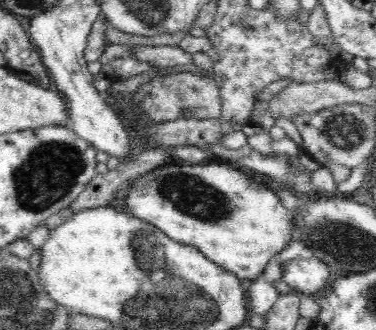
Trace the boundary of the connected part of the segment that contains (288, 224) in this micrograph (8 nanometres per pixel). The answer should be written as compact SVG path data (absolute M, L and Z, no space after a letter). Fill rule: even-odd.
M178 161L167 164L167 166L159 168L159 170L151 171L152 172L139 176L135 181L129 184L131 185L129 194L125 198L129 213L135 217L139 217L139 219L155 224L155 226L159 227L159 230L163 231L169 238L173 238L173 240L183 244L190 244L193 247L197 247L209 260L212 260L223 269L232 272L244 283L252 282L261 276L261 274L264 273L265 268L267 268L269 260L271 260L273 256L279 254L283 248L287 248L287 244L294 239L293 213L287 211L287 209L283 207L278 195L272 190L263 187L262 184L253 182L253 180L249 178L249 173L244 170L240 170L239 168L236 169L229 164L221 164L218 162L207 165L191 165Z

